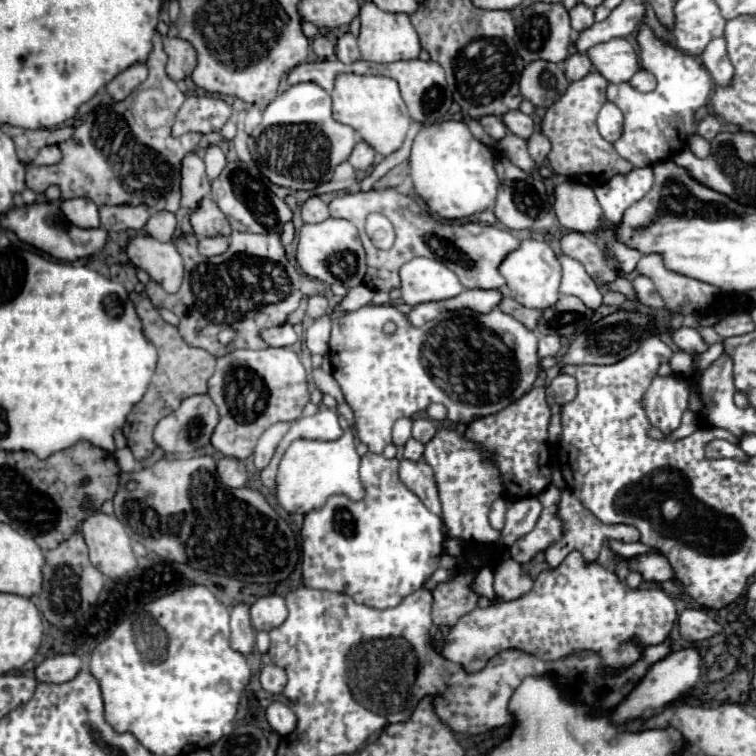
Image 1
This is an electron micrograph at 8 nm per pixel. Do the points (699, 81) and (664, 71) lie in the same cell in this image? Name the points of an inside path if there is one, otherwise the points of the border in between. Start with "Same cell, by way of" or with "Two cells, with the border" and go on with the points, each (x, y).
Same cell, by way of (693, 85), (676, 77)

